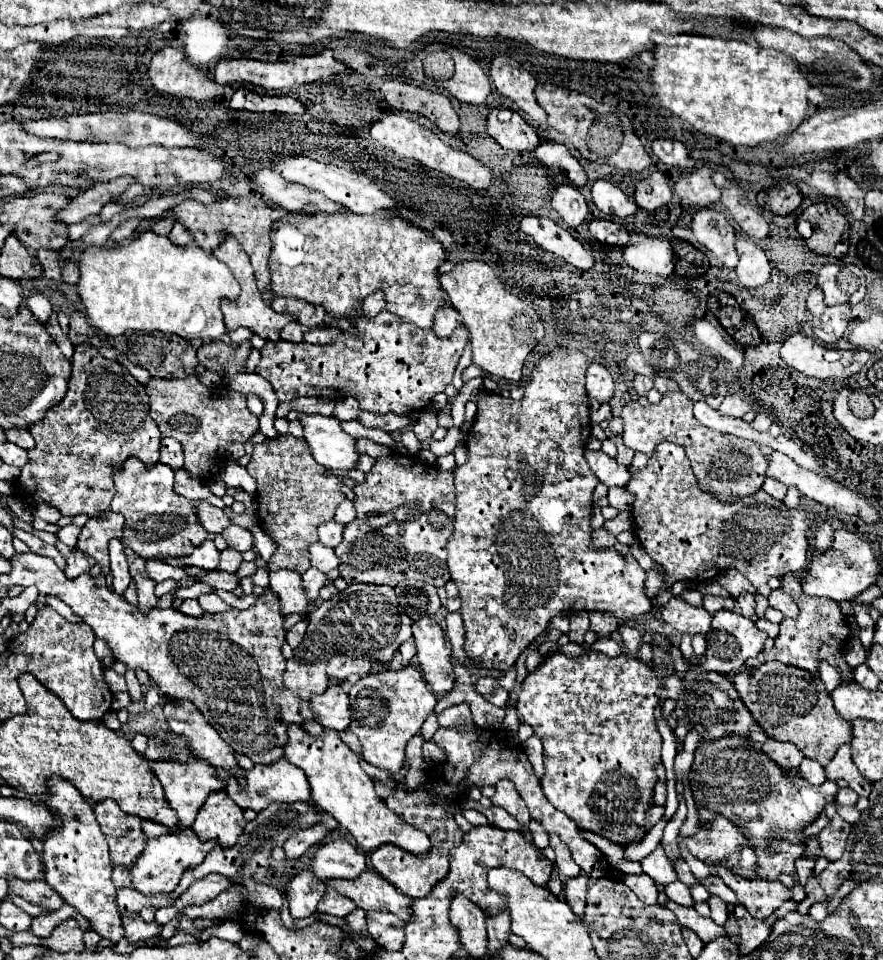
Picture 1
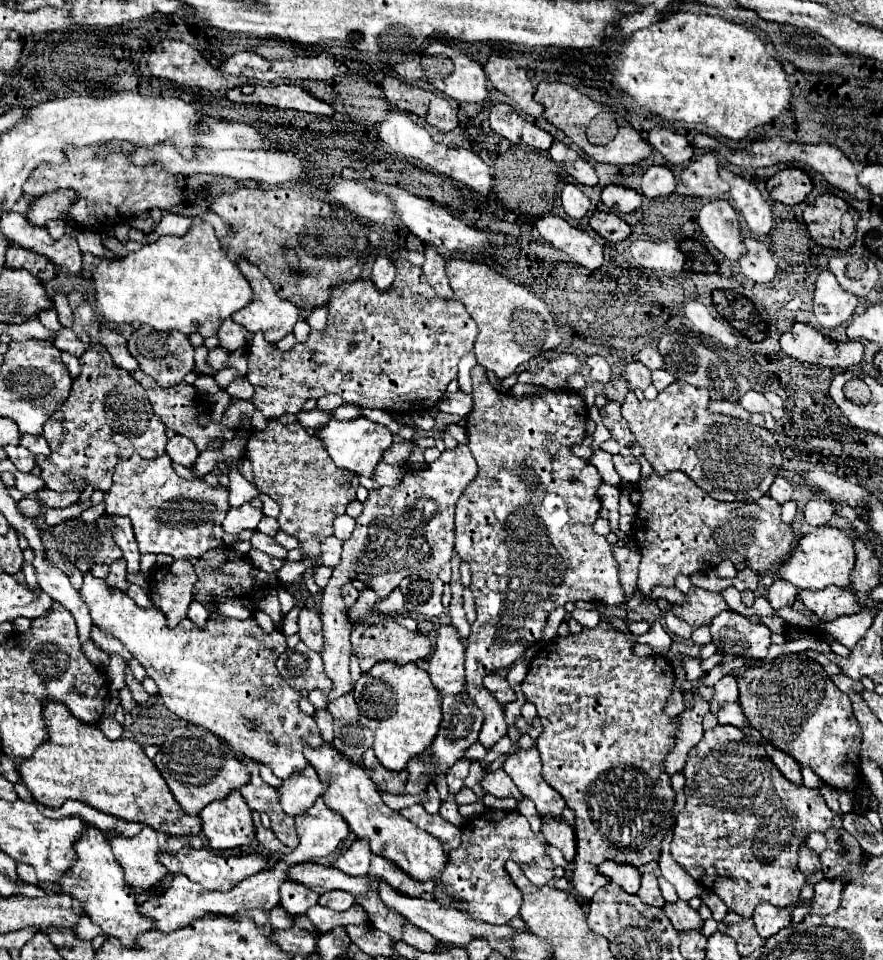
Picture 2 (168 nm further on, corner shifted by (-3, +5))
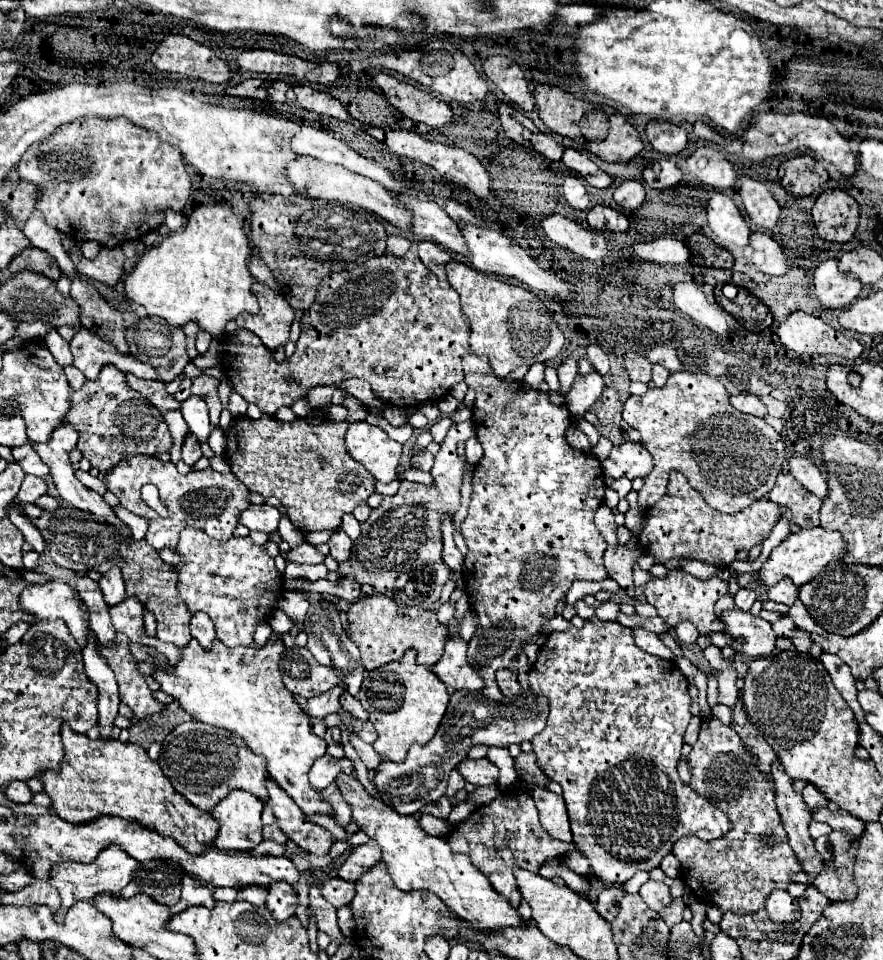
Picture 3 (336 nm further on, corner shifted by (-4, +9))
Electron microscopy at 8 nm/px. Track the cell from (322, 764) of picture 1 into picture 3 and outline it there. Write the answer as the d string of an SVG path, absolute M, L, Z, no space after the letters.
M339 774L337 776L337 786L343 794L343 798L347 800L347 804L353 810L353 818L357 822L357 826L371 838L375 840L381 850L383 850L383 862L389 868L389 874L393 876L393 882L399 890L403 892L433 892L435 896L439 896L443 900L443 904L463 922L467 922L473 930L479 932L495 932L495 930L503 930L503 928L517 928L517 926L527 926L527 922L521 920L521 916L517 914L515 908L509 906L509 902L495 892L495 888L489 884L489 880L483 876L483 872L479 872L473 864L471 858L465 854L455 854L451 852L451 846L447 844L447 840L443 838L435 838L429 836L421 826L419 820L415 816L401 816L397 814L393 808L389 808L387 804L383 804L381 800L375 800L367 794L367 790L363 788L363 784L353 776L353 774Z

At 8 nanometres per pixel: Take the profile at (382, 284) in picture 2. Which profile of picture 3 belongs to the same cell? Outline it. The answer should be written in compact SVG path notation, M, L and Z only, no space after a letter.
M389 236L387 238L387 252L393 252L395 256L403 256L407 254L407 250L411 248L411 242L403 236Z

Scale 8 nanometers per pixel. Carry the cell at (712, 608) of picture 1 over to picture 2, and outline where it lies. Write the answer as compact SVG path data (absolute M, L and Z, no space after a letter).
M694 586L686 596L688 596L688 602L682 606L674 604L672 610L678 618L686 620L690 626L702 626L702 624L708 626L716 614L728 610L728 604L716 592Z

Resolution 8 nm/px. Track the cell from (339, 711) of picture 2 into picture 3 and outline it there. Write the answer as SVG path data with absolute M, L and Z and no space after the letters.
M343 692L343 694L341 694L341 706L343 706L345 712L353 714L355 718L359 718L359 720L369 720L369 714L363 710L361 702L359 702L355 696L351 696L349 692Z

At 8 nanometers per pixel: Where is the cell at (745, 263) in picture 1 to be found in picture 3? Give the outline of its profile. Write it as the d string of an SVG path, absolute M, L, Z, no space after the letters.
M763 232L751 234L751 240L745 246L745 252L747 252L747 258L757 266L757 270L765 274L783 276L789 268L789 258L779 246L779 242L769 238Z

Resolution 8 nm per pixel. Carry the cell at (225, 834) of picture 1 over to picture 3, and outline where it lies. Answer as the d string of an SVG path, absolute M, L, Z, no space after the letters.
M243 790L231 792L213 808L213 818L219 822L215 848L223 852L247 852L261 840L261 810L263 802Z

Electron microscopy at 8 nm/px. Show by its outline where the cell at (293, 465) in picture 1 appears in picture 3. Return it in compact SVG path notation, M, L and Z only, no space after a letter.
M343 392L345 396L341 406L347 408L345 422L331 422L323 419L319 424L311 424L307 418L295 418L293 422L281 422L271 416L261 416L259 420L251 420L247 416L233 418L225 432L225 458L231 466L231 472L251 490L261 496L275 496L287 508L289 520L295 528L305 532L321 532L321 530L337 530L343 514L353 512L355 506L367 504L367 498L375 494L375 478L349 456L343 446L343 434L347 432L351 422L363 422L369 416L369 408L363 406L355 396Z

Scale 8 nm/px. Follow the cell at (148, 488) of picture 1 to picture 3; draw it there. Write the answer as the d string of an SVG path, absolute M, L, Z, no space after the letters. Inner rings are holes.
M129 456L125 464L115 466L103 480L109 490L121 500L121 504L143 518L147 518L149 530L147 530L147 544L151 544L155 550L161 550L163 546L169 546L171 550L177 546L179 532L187 526L203 530L207 536L215 540L229 540L233 536L233 530L239 524L239 512L247 508L249 502L249 490L229 472L219 474L213 468L205 468L201 472L189 472L179 474L173 462L159 462L153 456ZM143 484L155 484L159 488L161 500L169 508L169 516L161 518L157 512L153 512L145 502L141 500L141 486Z

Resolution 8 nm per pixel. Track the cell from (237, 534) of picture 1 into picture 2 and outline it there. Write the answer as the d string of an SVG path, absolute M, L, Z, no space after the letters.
M254 530L254 532L252 532L250 544L252 544L252 548L258 548L258 550L266 552L268 556L276 556L276 558L280 558L280 560L284 560L284 556L286 556L286 550L284 550L282 546L278 546L278 544L274 542L274 538L262 534L260 530Z

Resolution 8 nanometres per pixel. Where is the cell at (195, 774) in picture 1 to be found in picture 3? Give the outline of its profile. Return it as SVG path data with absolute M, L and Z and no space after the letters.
M191 720L171 730L161 746L161 770L171 780L173 788L199 810L211 812L211 808L215 808L215 804L223 800L231 790L247 790L261 802L267 802L267 762L263 756L251 752L243 738L235 736L235 732Z

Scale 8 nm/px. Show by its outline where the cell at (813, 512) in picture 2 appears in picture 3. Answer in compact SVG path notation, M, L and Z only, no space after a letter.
M789 456L787 460L789 464L789 472L815 496L825 498L827 496L827 484L825 484L825 476L821 472L821 466L813 464L811 460L803 458L803 456Z

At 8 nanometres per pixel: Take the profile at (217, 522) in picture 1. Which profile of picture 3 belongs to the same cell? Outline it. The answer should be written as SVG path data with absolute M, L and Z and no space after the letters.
M251 504L245 512L239 514L239 524L247 526L249 530L261 530L265 534L277 532L279 520L281 520L279 510L273 506L267 506L267 504L263 504L263 506Z

